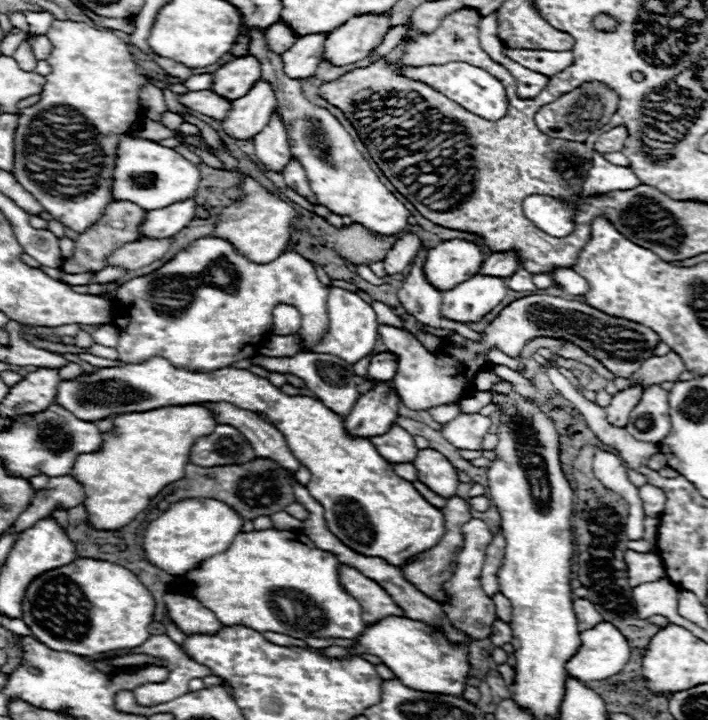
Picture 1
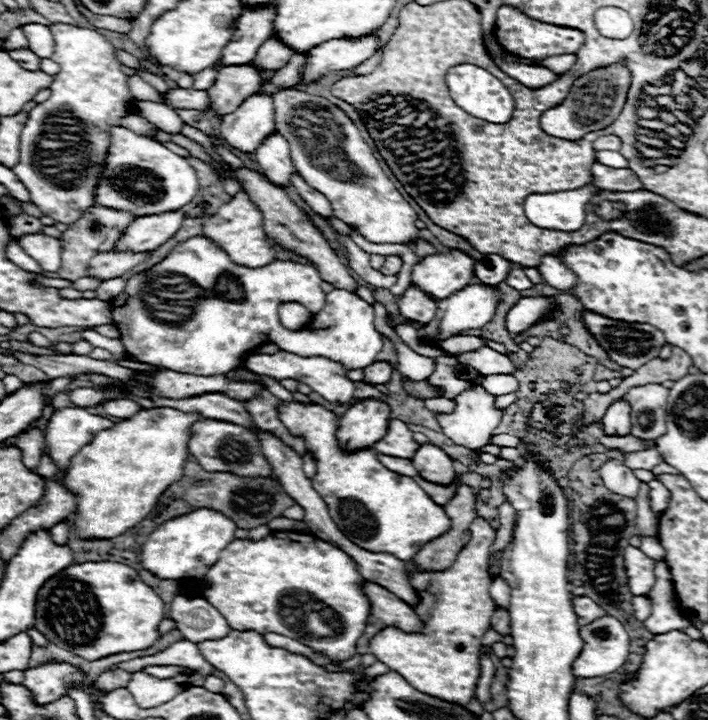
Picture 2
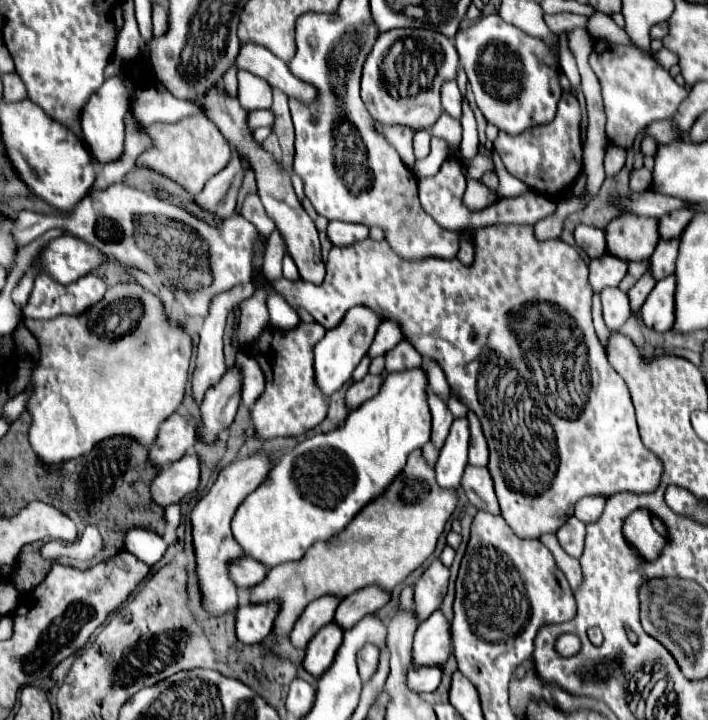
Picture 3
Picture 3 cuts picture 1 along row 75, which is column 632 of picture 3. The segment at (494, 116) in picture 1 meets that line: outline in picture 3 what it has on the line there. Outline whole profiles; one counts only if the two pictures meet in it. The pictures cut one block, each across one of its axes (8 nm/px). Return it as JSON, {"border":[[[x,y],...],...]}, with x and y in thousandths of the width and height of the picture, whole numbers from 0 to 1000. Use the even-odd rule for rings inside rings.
{"border":[[[695,311],[695,314],[684,314],[684,317],[672,317],[669,319],[672,328],[672,358],[664,369],[653,367],[650,361],[616,361],[616,358],[605,358],[596,364],[576,364],[571,358],[565,358],[562,353],[554,350],[554,344],[540,333],[540,336],[528,336],[523,331],[503,336],[492,344],[469,344],[463,364],[460,364],[460,386],[452,397],[444,397],[436,392],[421,389],[412,392],[401,385],[393,392],[384,392],[384,400],[390,406],[395,406],[410,425],[429,428],[441,436],[441,442],[446,442],[460,458],[475,456],[475,450],[480,450],[480,444],[489,439],[489,433],[497,425],[520,425],[525,433],[531,433],[537,442],[542,444],[559,444],[568,456],[571,472],[579,475],[596,497],[613,500],[630,522],[630,531],[638,539],[638,547],[658,561],[667,572],[672,572],[672,578],[678,581],[686,614],[689,614],[689,625],[692,625],[692,639],[689,639],[689,653],[698,669],[698,683],[703,689],[706,706],[709,706],[709,719],[715,722],[715,728],[726,736],[729,744],[734,747],[763,747],[771,739],[785,739],[808,714],[811,714],[811,700],[833,686],[853,686],[853,689],[864,689],[870,683],[879,681],[890,681],[890,683],[921,683],[927,678],[927,672],[932,669],[932,656],[935,656],[935,644],[932,636],[927,631],[921,631],[904,611],[901,603],[901,592],[898,592],[898,578],[895,578],[895,564],[890,556],[890,544],[884,531],[876,525],[876,519],[862,508],[859,497],[856,497],[856,486],[847,478],[842,461],[839,461],[839,450],[836,450],[836,403],[831,400],[828,383],[831,383],[831,369],[822,361],[819,350],[811,342],[797,339],[794,333],[760,333],[754,328],[754,314],[749,311]],[[452,428],[463,428],[458,442],[449,442]],[[751,439],[774,439],[771,450],[766,453],[763,464],[751,464]]]}

